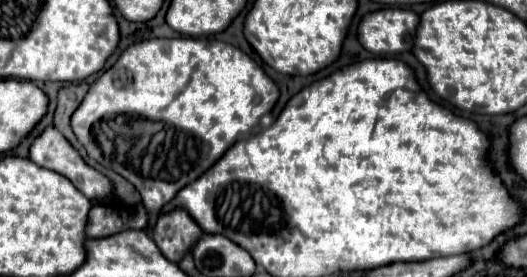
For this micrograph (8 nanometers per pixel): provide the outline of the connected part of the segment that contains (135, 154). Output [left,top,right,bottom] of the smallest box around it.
[72,39,280,229]

